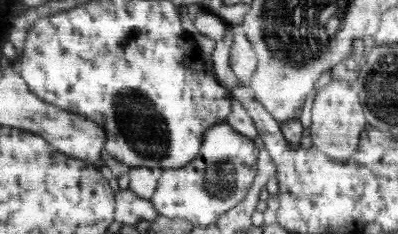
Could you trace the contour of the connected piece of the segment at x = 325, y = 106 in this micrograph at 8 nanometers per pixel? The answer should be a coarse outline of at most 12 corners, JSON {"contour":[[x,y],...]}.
{"contour":[[355,85],[313,95],[313,146],[346,161],[367,119]]}

